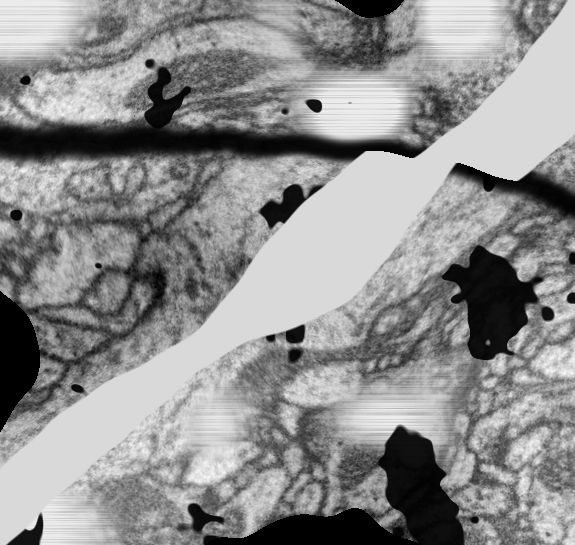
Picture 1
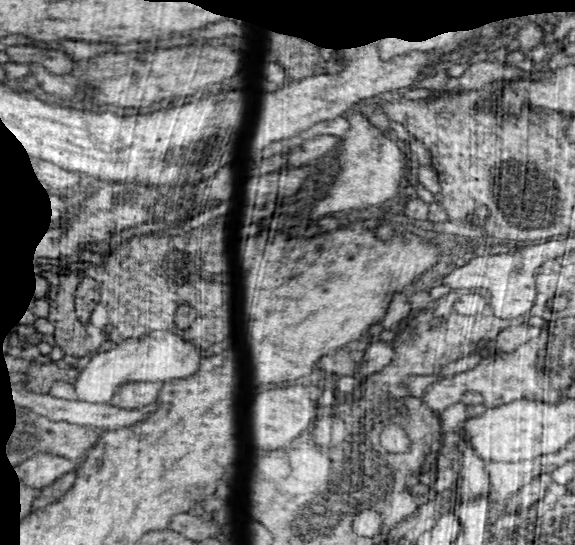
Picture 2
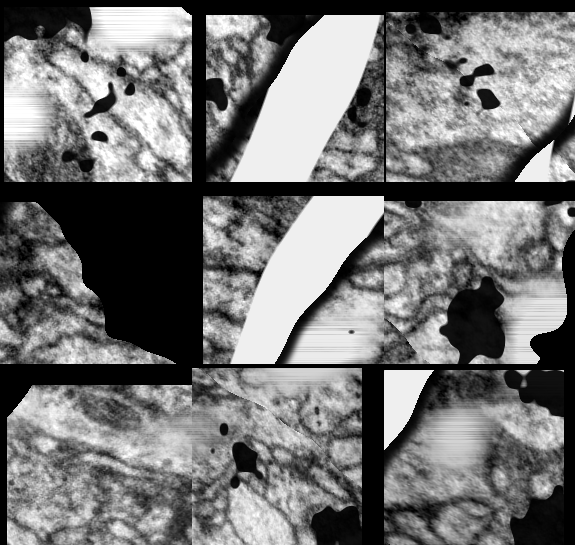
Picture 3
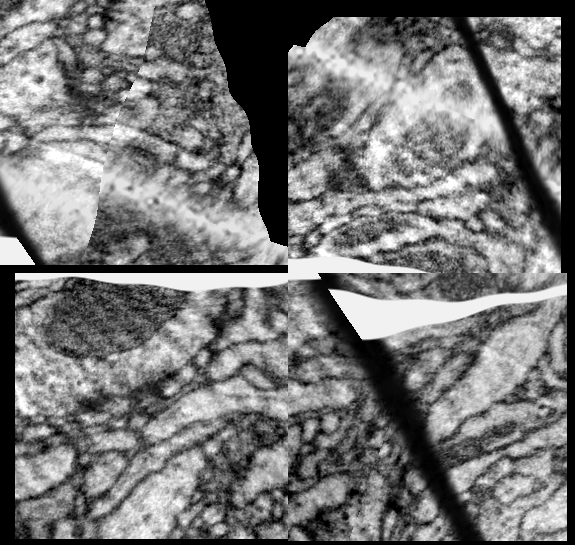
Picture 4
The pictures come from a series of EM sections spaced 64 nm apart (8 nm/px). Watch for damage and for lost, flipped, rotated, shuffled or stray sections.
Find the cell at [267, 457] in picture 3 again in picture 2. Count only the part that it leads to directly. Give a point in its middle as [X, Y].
[417, 385]

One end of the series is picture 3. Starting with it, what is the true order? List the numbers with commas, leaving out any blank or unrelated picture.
3, 2, 1, 4

